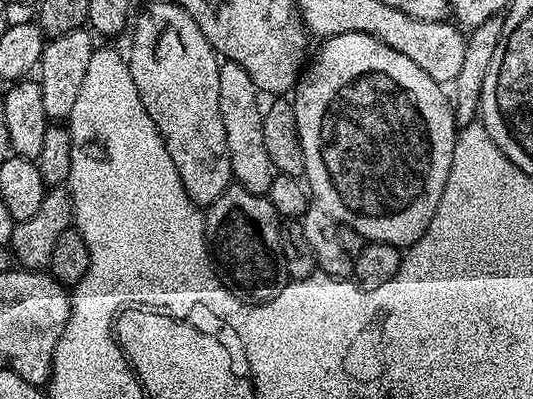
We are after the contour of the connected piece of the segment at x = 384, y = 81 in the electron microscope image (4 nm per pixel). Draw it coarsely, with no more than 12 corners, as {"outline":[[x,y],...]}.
{"outline":[[368,34],[292,93],[313,203],[367,242],[428,230],[451,101]]}

